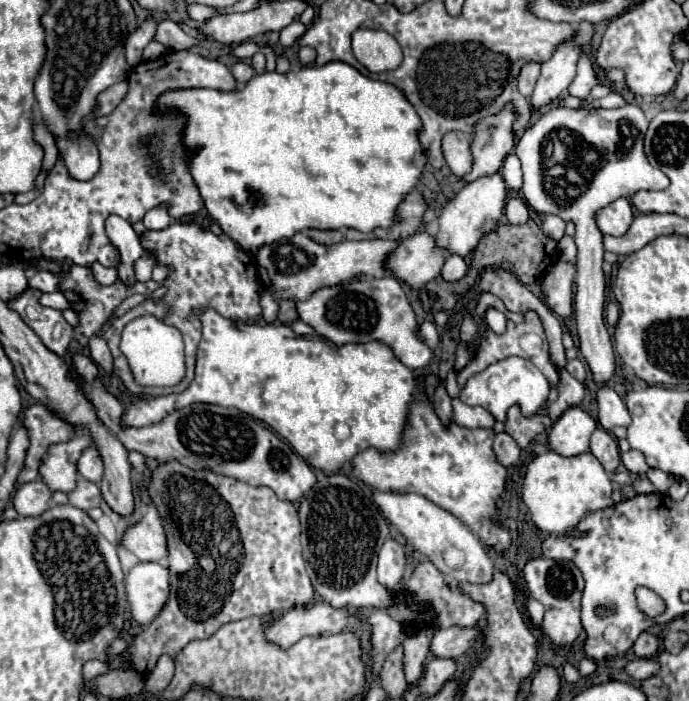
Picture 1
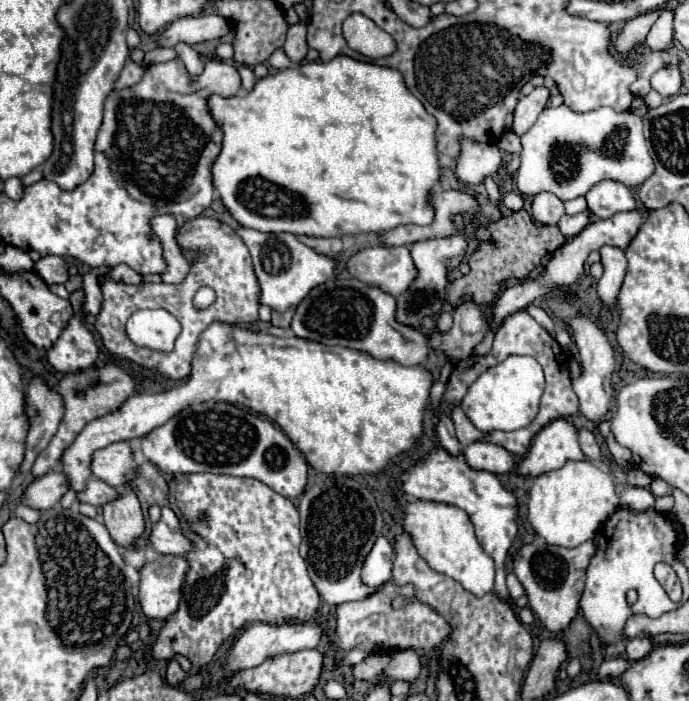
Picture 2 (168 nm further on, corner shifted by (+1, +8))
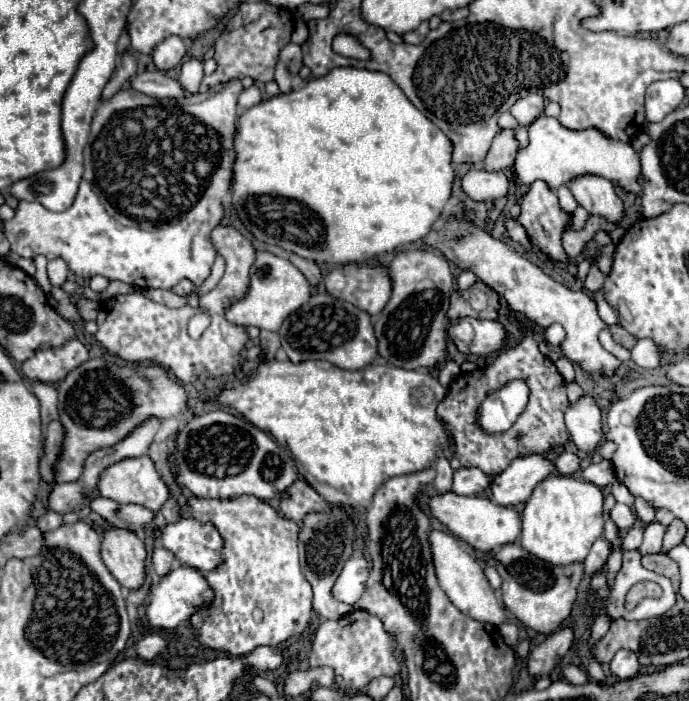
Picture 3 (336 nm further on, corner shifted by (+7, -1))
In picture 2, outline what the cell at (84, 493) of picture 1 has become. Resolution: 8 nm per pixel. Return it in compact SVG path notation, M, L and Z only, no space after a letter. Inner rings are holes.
M90 479L86 483L86 489L78 493L78 501L100 507L106 501L112 501L116 495L118 495L118 491L114 487L110 487L108 483L102 483L100 479Z

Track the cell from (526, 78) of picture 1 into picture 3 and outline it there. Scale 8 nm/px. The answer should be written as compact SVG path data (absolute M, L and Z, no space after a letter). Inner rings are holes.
M530 94L526 98L520 98L512 108L510 114L516 118L520 126L530 126L538 116L544 112L544 98L540 94Z

